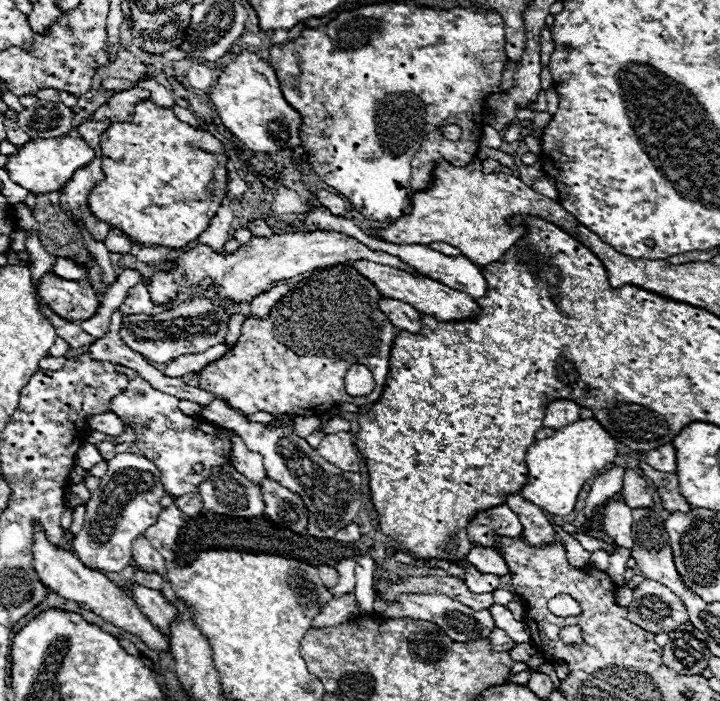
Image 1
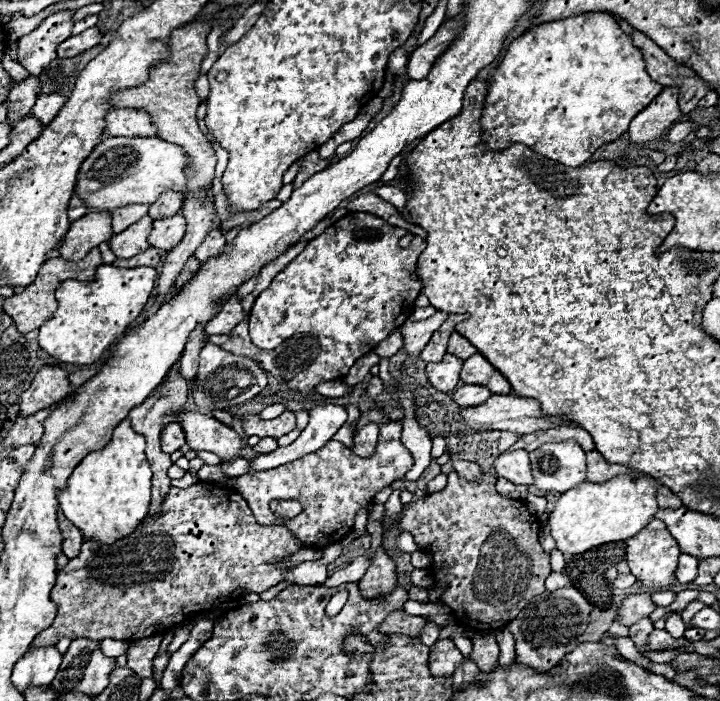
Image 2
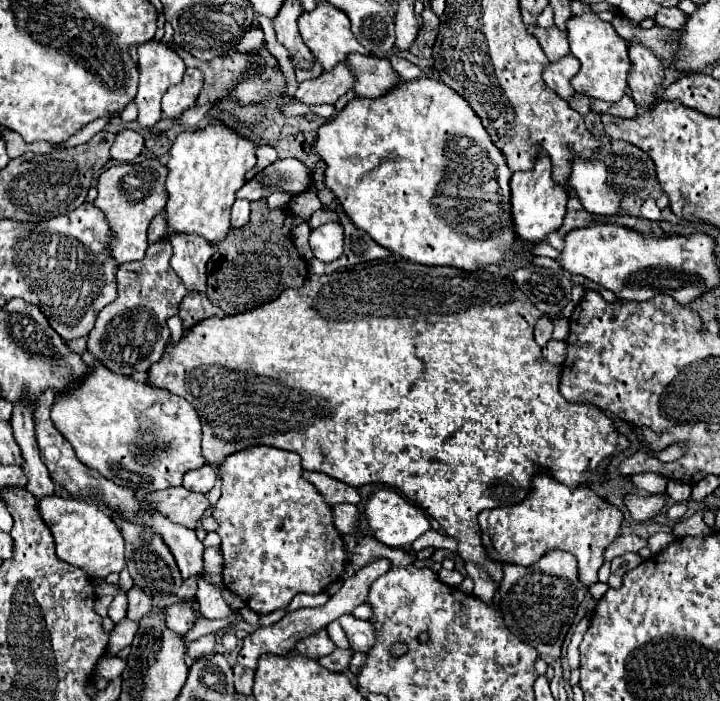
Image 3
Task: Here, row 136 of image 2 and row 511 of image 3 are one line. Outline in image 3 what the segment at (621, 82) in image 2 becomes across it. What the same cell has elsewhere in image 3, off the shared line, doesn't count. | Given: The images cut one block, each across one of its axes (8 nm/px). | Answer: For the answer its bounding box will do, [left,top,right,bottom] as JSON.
[478,474,622,584]

